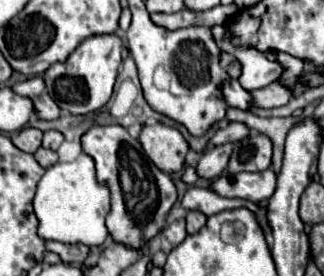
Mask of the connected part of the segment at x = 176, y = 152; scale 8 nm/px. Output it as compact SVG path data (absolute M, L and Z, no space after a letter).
M162 123L142 127L140 143L152 163L164 173L176 173L184 167L184 159L188 153L188 143L176 127L168 127Z

